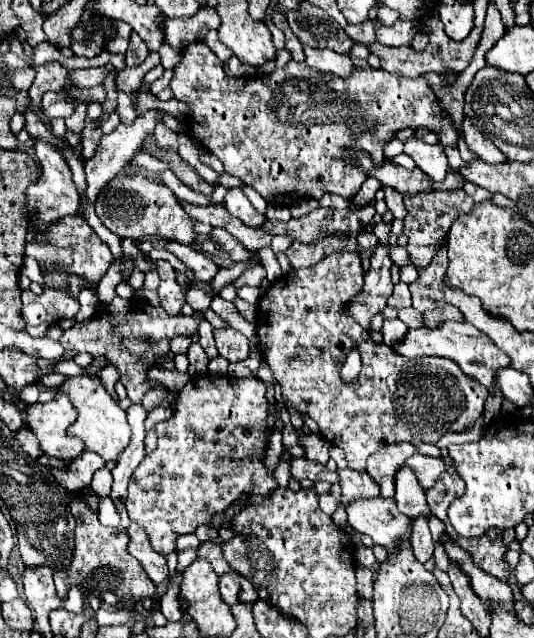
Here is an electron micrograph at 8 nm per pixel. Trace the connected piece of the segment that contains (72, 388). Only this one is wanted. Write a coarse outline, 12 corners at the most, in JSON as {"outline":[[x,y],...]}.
{"outline":[[68,378],[78,420],[68,434],[116,462],[132,434],[98,378]]}

